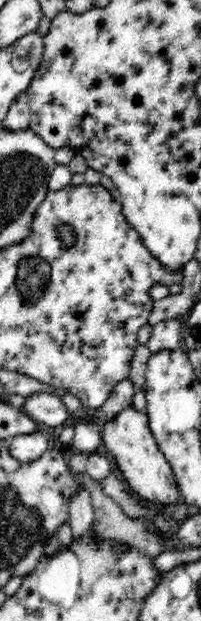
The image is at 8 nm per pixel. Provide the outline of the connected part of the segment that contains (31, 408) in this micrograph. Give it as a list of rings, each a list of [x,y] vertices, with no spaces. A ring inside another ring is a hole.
[[[41,393],[38,395],[32,394],[26,398],[22,410],[37,422],[56,427],[64,424],[68,420],[68,416],[70,416],[69,410],[58,396]]]

